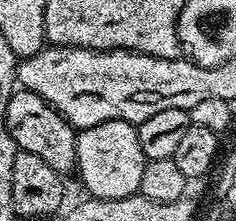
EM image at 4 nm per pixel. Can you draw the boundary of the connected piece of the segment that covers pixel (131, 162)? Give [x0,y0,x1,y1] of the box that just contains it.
[75,120,146,200]

